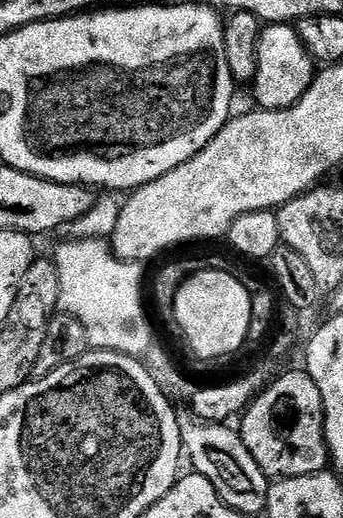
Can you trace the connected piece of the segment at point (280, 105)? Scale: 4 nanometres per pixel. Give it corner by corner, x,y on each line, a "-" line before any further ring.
267,24
259,31
259,51
255,53
253,87
255,98
265,110
288,110
311,87
317,73
317,63
301,44
298,29
291,24

